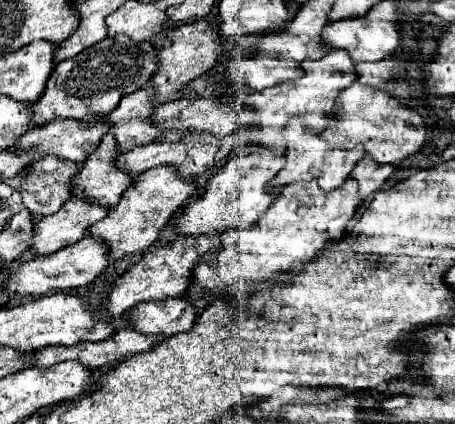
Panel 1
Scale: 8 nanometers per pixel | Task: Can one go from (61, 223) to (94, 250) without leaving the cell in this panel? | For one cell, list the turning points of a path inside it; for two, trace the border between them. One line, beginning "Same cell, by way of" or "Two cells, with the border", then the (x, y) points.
Two cells, with the border (38, 256), (52, 255), (52, 253), (56, 253), (61, 248), (73, 245), (87, 236)

